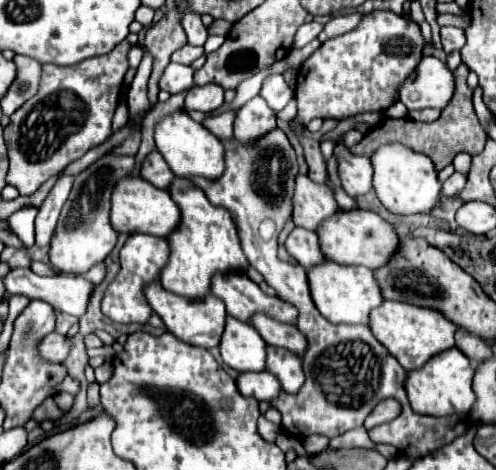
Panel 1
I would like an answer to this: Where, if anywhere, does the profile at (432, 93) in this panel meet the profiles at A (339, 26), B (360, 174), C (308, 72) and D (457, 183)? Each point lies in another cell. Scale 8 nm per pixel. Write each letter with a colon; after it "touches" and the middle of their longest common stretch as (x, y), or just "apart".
A: apart
B: apart
C: touches (412, 71)
D: apart

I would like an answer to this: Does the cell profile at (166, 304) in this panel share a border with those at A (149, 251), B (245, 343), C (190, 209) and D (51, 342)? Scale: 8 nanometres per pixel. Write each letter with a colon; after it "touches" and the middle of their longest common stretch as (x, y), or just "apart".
A: touches (145, 296)
B: touches (223, 330)
C: touches (180, 295)
D: apart

